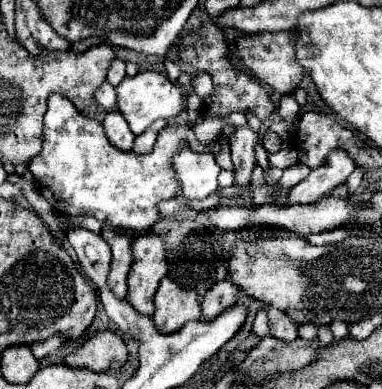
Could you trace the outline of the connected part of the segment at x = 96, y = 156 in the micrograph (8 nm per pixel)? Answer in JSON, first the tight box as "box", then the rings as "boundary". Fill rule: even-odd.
{"box":[28,93,222,233],"boundary":[[[54,93],[48,99],[48,111],[44,115],[42,151],[30,161],[28,169],[32,171],[34,167],[32,175],[38,183],[38,191],[54,211],[66,211],[70,215],[92,215],[102,223],[108,221],[114,227],[146,233],[160,217],[158,203],[176,197],[180,191],[172,155],[178,151],[182,141],[188,143],[196,153],[218,155],[222,149],[220,141],[202,147],[190,125],[166,125],[150,153],[136,155],[132,151],[120,151],[112,147],[100,121],[78,113],[66,97]]]}

